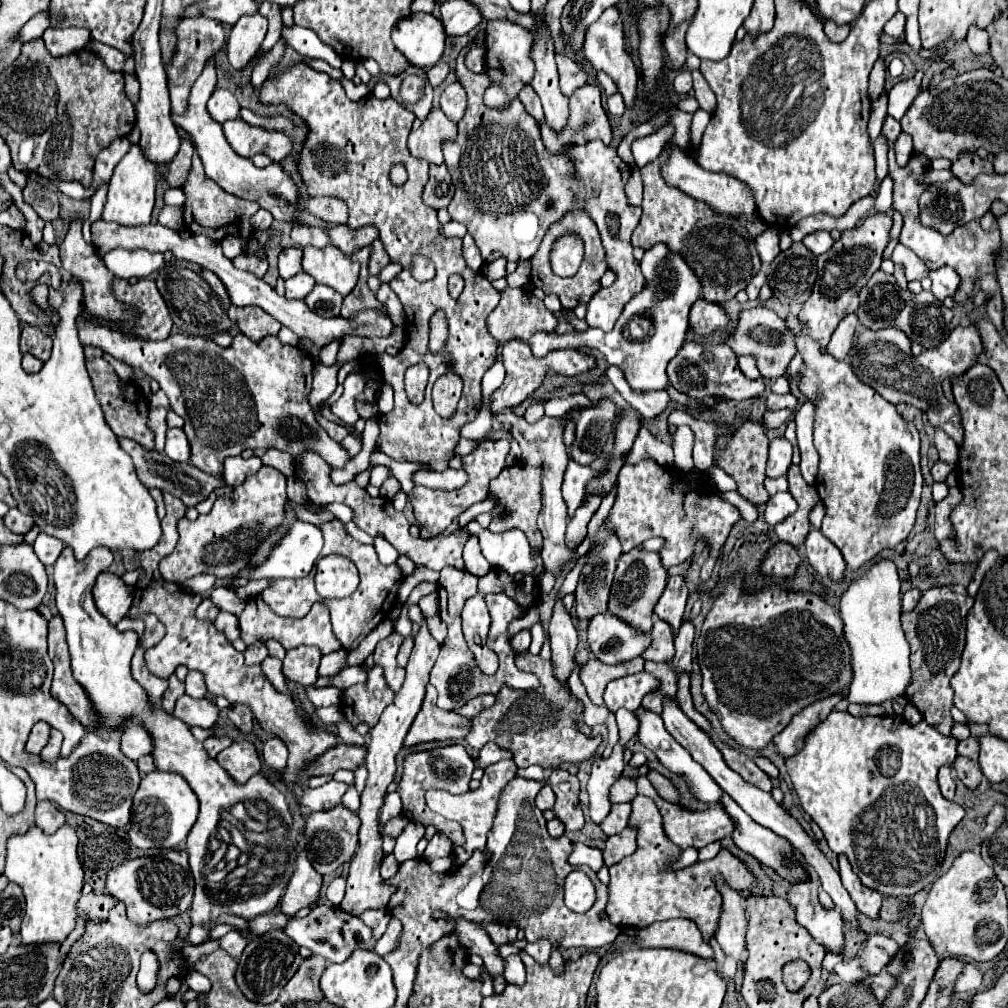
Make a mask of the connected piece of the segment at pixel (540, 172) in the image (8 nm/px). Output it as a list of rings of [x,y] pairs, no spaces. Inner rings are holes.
[[[481,39],[467,43],[453,67],[457,81],[467,91],[467,109],[457,123],[457,137],[443,141],[445,165],[455,185],[455,195],[447,207],[449,215],[467,227],[467,233],[481,249],[483,261],[495,261],[497,257],[525,261],[533,257],[553,223],[561,221],[573,209],[587,211],[599,229],[607,251],[607,265],[617,273],[617,281],[593,295],[587,305],[585,323],[611,331],[625,301],[641,289],[641,269],[633,259],[631,245],[631,233],[639,223],[641,207],[627,203],[621,179],[623,161],[613,147],[603,145],[599,139],[585,145],[571,145],[561,153],[549,153],[541,141],[537,121],[525,111],[519,99],[513,99],[509,107],[487,107],[483,93],[493,81],[487,75],[471,73],[463,63],[465,53],[481,45]],[[547,201],[553,201],[553,207],[547,207]]]

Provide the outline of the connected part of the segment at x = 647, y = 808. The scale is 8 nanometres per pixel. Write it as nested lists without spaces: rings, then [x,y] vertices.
[[[637,795],[631,801],[629,827],[637,829],[637,851],[631,857],[625,857],[621,863],[609,867],[609,901],[605,907],[605,915],[613,925],[629,925],[629,927],[645,927],[655,921],[667,921],[675,917],[691,919],[709,941],[713,935],[713,925],[717,925],[717,909],[721,909],[721,897],[717,897],[717,889],[713,889],[713,873],[721,873],[733,889],[751,893],[751,885],[755,883],[753,875],[747,867],[733,857],[729,851],[721,849],[719,855],[711,861],[693,863],[681,871],[665,871],[665,867],[681,855],[679,849],[669,845],[661,829],[661,815],[653,801],[645,795]]]

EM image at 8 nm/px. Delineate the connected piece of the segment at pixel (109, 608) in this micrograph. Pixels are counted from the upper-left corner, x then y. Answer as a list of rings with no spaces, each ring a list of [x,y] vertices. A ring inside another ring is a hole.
[[[99,573],[93,585],[93,601],[95,607],[99,609],[99,613],[103,613],[109,623],[117,625],[129,611],[133,595],[131,595],[131,587],[127,587],[121,577],[113,575],[113,573]]]

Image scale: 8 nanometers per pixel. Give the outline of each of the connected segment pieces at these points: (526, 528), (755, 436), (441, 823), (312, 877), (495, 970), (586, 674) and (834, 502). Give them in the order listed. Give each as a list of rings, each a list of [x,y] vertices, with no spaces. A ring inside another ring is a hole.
[[[517,463],[511,469],[503,469],[503,473],[499,473],[491,481],[489,489],[495,493],[495,497],[499,501],[505,503],[505,509],[493,515],[493,521],[489,525],[489,529],[493,533],[503,533],[503,531],[509,531],[509,529],[521,529],[531,547],[541,547],[541,533],[539,533],[537,523],[535,523],[537,513],[541,509],[541,479],[543,479],[543,469]],[[505,511],[509,511],[509,515],[505,519],[501,519],[501,513],[505,513]]]
[[[745,423],[745,425],[741,425],[741,429],[737,429],[737,433],[731,437],[731,441],[719,451],[717,467],[735,479],[737,493],[741,497],[745,497],[747,501],[767,501],[769,499],[769,493],[763,487],[767,445],[769,445],[769,439],[763,431],[763,425],[761,423]]]
[[[451,745],[451,747],[441,747],[441,749],[433,749],[433,751],[423,751],[423,753],[407,755],[405,771],[403,771],[403,777],[401,777],[399,789],[397,789],[401,799],[403,799],[403,813],[411,821],[419,819],[419,823],[423,823],[423,825],[433,823],[439,833],[445,833],[455,845],[461,845],[461,841],[465,841],[463,833],[461,833],[461,825],[457,825],[455,821],[445,821],[445,819],[441,819],[441,815],[433,813],[425,805],[425,791],[429,791],[429,789],[445,789],[445,791],[449,791],[453,795],[467,793],[473,769],[475,769],[475,763],[467,755],[463,745]]]
[[[301,851],[299,859],[295,863],[295,873],[289,879],[289,885],[285,889],[285,895],[281,897],[281,911],[285,915],[295,915],[299,909],[309,907],[315,903],[321,889],[321,875],[313,869],[313,865],[307,859],[307,853]]]
[[[459,917],[459,919],[455,921],[453,933],[457,935],[461,947],[465,947],[467,953],[479,955],[479,957],[485,961],[483,965],[487,967],[487,971],[493,973],[493,975],[497,975],[495,981],[493,981],[493,991],[495,991],[495,995],[503,993],[503,989],[505,989],[505,985],[507,985],[507,983],[505,983],[505,977],[503,977],[503,959],[497,957],[497,947],[495,947],[493,941],[489,939],[487,931],[485,931],[481,925],[471,923],[471,921]]]
[[[633,657],[631,661],[625,663],[615,663],[615,665],[605,665],[597,659],[589,659],[579,665],[579,679],[587,689],[587,695],[593,705],[603,705],[603,691],[605,685],[617,677],[625,677],[631,673],[641,673],[643,671],[643,657]]]
[[[791,313],[791,315],[785,317],[785,329],[793,335],[797,353],[803,355],[803,363],[805,363],[805,367],[801,369],[801,373],[799,373],[799,377],[797,377],[797,389],[801,391],[801,395],[805,395],[807,401],[811,401],[811,403],[815,405],[813,445],[815,445],[815,449],[817,449],[817,453],[819,453],[819,473],[817,473],[817,479],[815,479],[815,487],[817,487],[817,493],[819,493],[819,497],[821,497],[821,501],[823,501],[823,505],[825,505],[825,509],[827,509],[827,513],[825,513],[825,517],[823,517],[821,533],[823,533],[831,543],[837,545],[837,549],[841,551],[841,555],[843,555],[843,559],[845,559],[845,563],[847,563],[847,571],[851,571],[851,569],[857,571],[857,569],[861,569],[865,563],[873,561],[883,549],[889,549],[889,547],[899,545],[899,543],[909,535],[909,531],[911,531],[913,525],[915,525],[915,513],[917,513],[917,507],[919,507],[921,483],[923,483],[921,469],[919,469],[919,431],[917,431],[917,427],[915,427],[913,423],[905,421],[905,419],[899,415],[899,411],[895,409],[893,403],[885,401],[885,399],[883,399],[875,389],[871,389],[869,385],[857,381],[857,375],[851,371],[851,365],[849,365],[847,361],[839,361],[839,359],[835,359],[833,355],[829,355],[825,349],[821,349],[819,343],[813,341],[813,339],[807,335],[807,327],[805,327],[805,323],[799,321],[797,315]]]

